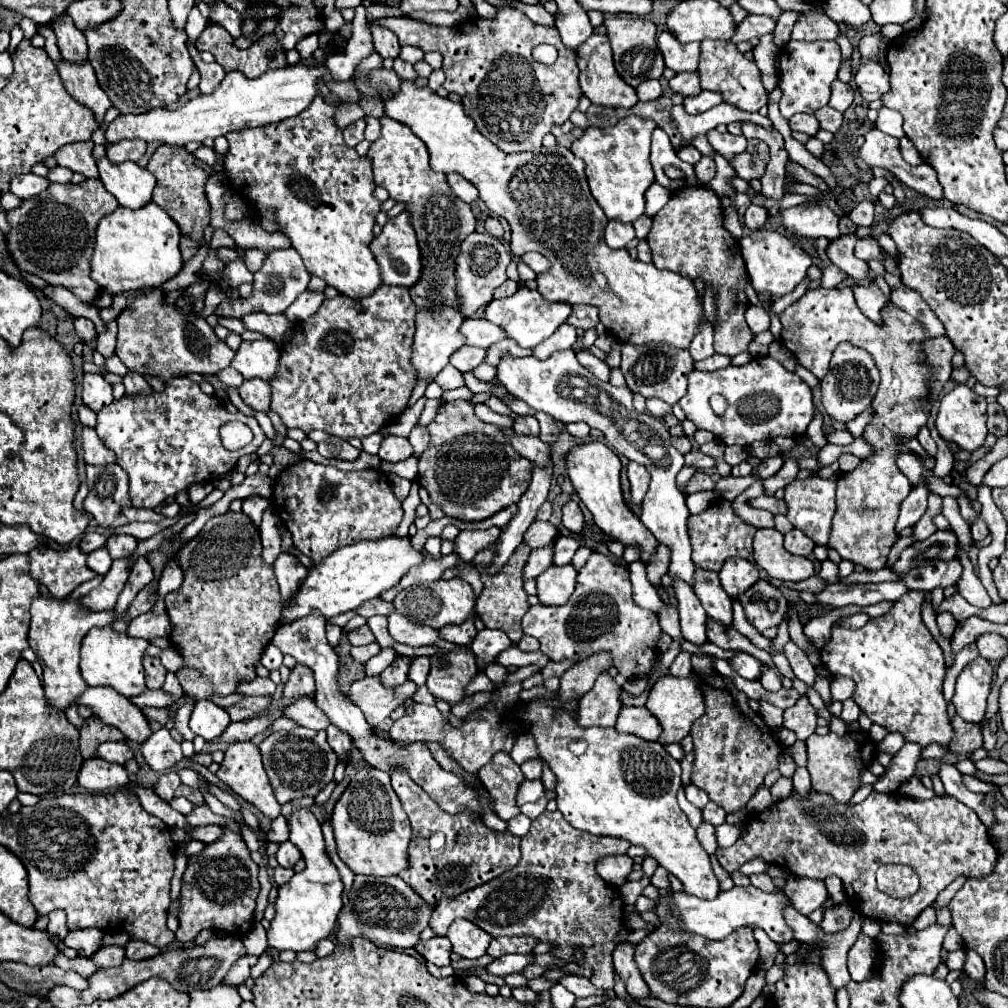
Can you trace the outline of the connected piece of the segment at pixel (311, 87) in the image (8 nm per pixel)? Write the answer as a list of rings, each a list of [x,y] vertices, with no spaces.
[[[286,66],[280,70],[266,72],[260,78],[246,78],[242,72],[228,72],[220,86],[212,94],[198,94],[190,98],[184,106],[174,110],[170,108],[152,108],[144,114],[120,114],[114,122],[104,126],[106,142],[116,144],[120,140],[144,140],[144,142],[162,142],[168,146],[184,146],[188,142],[204,142],[206,138],[218,138],[232,130],[266,126],[272,122],[280,122],[284,118],[292,118],[300,114],[316,96],[318,78],[330,86],[330,100],[340,102],[358,102],[360,92],[356,86],[348,82],[334,82],[326,70],[326,66]]]

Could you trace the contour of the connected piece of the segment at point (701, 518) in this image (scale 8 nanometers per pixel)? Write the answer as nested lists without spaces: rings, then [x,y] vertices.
[[[716,500],[702,514],[690,516],[688,530],[690,530],[690,544],[692,544],[692,562],[700,568],[720,570],[724,560],[728,560],[732,556],[738,556],[738,558],[750,558],[752,556],[752,536],[756,534],[756,528],[742,522],[732,512],[728,500]]]

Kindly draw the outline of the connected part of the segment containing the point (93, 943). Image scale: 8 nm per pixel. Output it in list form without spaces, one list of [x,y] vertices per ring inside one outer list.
[[[88,928],[88,930],[76,930],[76,932],[68,932],[64,944],[70,948],[76,948],[80,952],[80,956],[90,958],[98,948],[100,948],[100,940],[102,940],[104,932],[98,932],[96,928]]]

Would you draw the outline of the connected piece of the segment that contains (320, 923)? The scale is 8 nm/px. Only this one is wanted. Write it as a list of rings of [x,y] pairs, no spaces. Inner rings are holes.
[[[294,808],[288,820],[290,842],[300,848],[306,870],[294,874],[292,880],[278,888],[276,898],[276,916],[268,928],[268,946],[276,950],[292,950],[292,952],[314,952],[318,942],[330,938],[336,926],[336,918],[342,908],[342,882],[336,866],[330,862],[324,846],[324,836],[320,822],[308,808]]]

